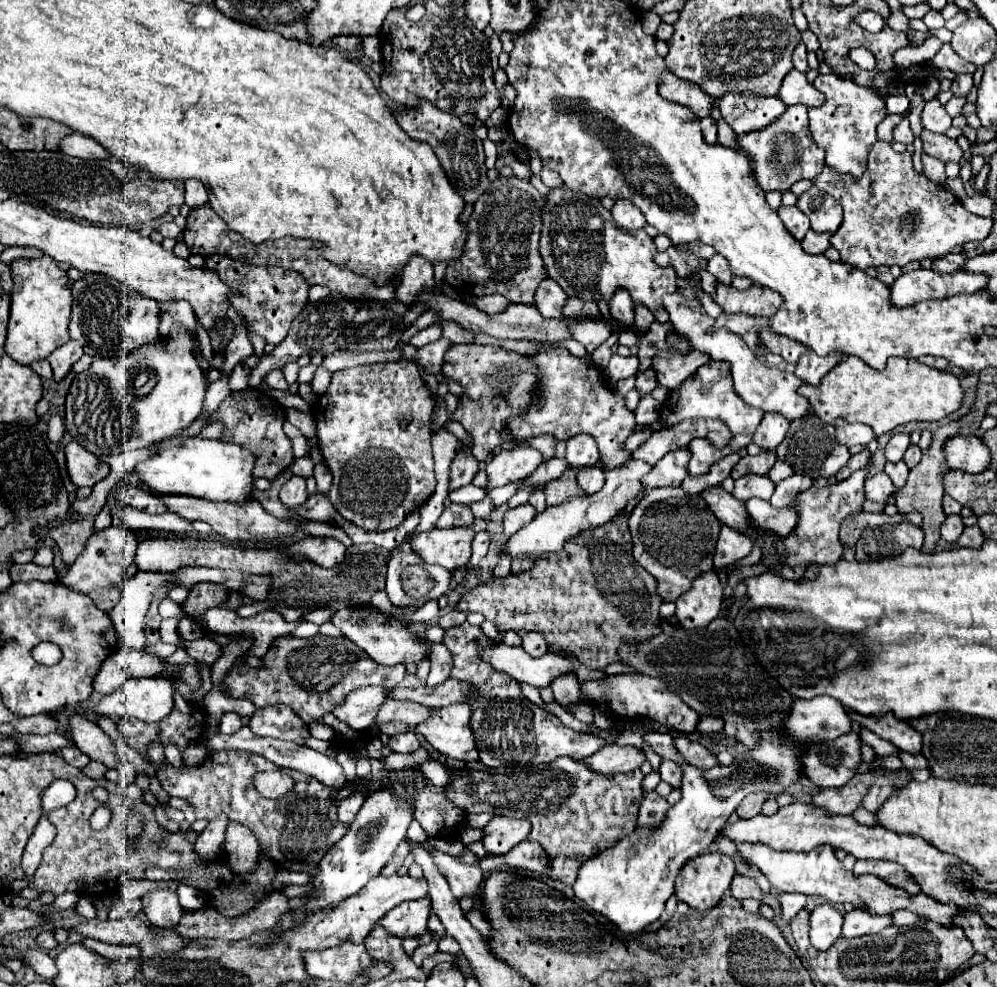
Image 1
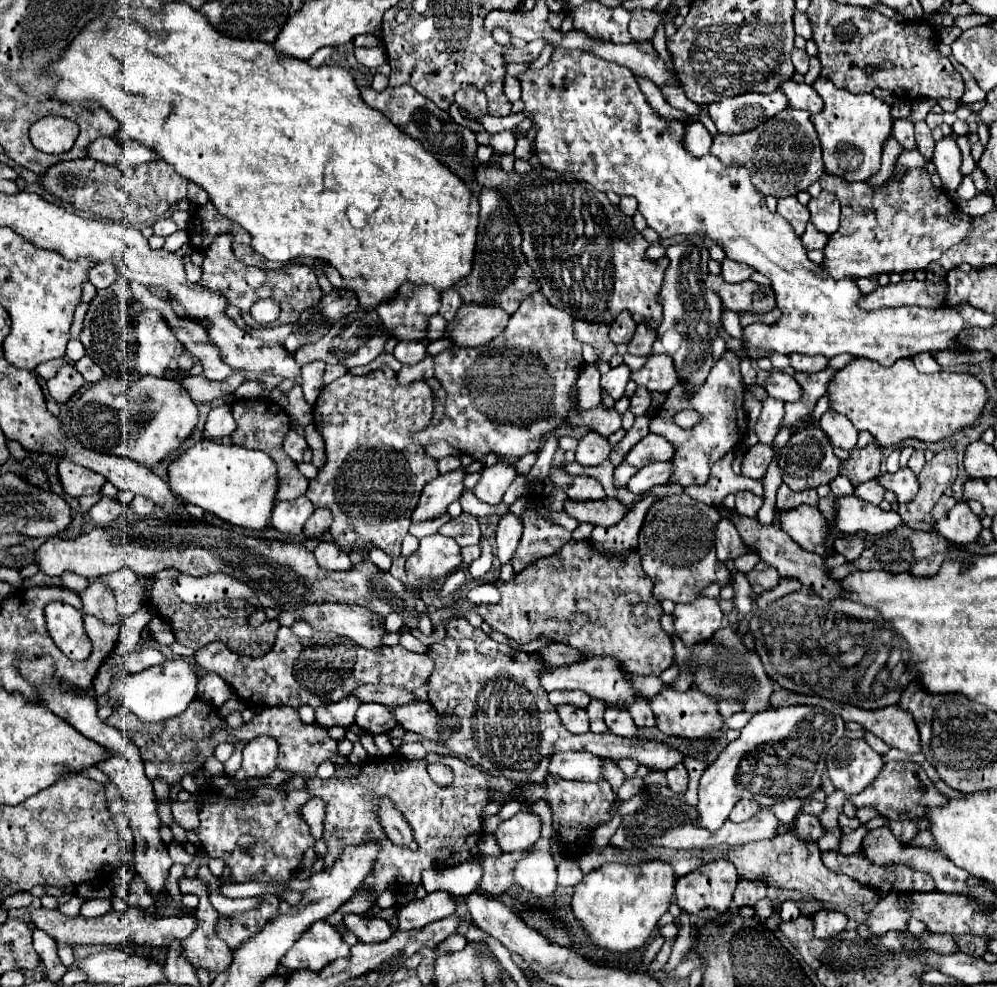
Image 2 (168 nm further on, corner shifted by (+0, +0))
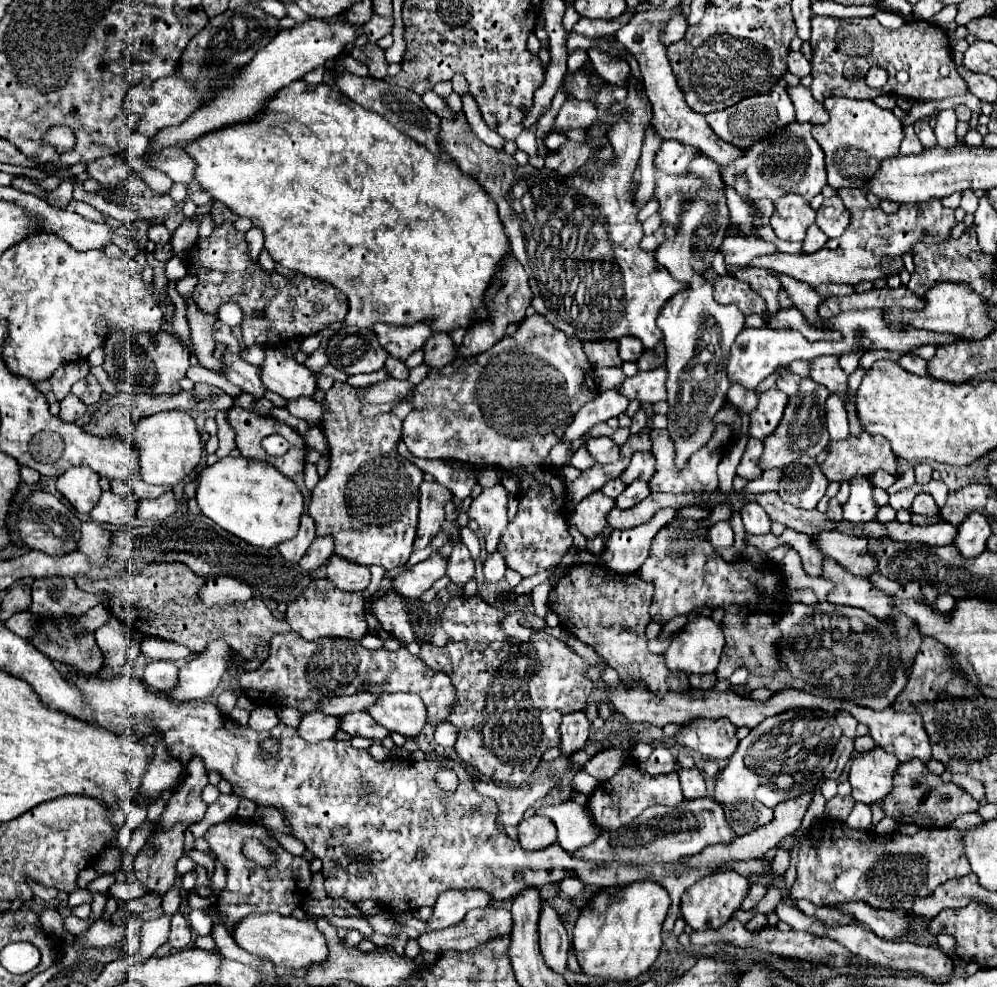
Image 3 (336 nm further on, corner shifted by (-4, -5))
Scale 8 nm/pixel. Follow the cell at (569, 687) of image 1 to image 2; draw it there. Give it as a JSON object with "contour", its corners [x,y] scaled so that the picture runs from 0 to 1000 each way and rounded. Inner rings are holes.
{"contour":[[[566,712],[566,714],[560,714],[558,720],[560,720],[564,733],[568,735],[568,739],[572,743],[588,743],[588,741],[592,741],[592,728],[590,728],[588,718]]]}

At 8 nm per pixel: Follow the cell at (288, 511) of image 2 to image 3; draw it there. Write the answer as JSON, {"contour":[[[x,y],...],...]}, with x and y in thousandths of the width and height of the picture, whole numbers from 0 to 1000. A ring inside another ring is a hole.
{"contour":[[[305,521],[303,527],[301,527],[299,541],[293,547],[281,551],[279,557],[281,557],[281,561],[287,569],[301,569],[301,565],[307,561],[307,557],[309,557],[309,553],[313,551],[315,545],[317,545],[315,527],[309,521]]]}

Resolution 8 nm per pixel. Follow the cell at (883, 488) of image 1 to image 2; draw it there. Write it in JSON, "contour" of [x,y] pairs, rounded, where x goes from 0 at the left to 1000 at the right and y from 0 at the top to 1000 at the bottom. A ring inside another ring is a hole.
{"contour":[[[873,485],[873,487],[869,487],[869,489],[863,489],[863,491],[857,495],[857,499],[859,499],[863,506],[867,506],[867,508],[871,508],[871,510],[875,510],[875,512],[883,512],[883,508],[887,506],[889,495],[881,489],[881,485]]]}

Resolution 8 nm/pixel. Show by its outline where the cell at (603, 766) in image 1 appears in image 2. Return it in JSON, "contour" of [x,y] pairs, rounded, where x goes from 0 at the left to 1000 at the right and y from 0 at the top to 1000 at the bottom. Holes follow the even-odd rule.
{"contour":[[[588,761],[556,763],[552,767],[550,783],[578,791],[602,791],[606,789],[606,769]]]}

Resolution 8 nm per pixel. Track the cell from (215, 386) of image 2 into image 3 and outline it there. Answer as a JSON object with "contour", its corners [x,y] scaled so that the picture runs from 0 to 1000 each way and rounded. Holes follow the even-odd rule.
{"contour":[[[215,393],[215,399],[213,403],[209,405],[199,405],[195,401],[195,395],[191,397],[181,397],[181,399],[175,399],[175,401],[146,401],[146,399],[138,399],[138,401],[132,401],[132,399],[118,399],[118,401],[112,401],[106,409],[102,409],[98,413],[98,417],[92,421],[92,426],[82,432],[82,436],[86,440],[96,440],[100,444],[106,444],[106,442],[112,442],[112,440],[120,440],[124,444],[130,444],[134,440],[134,434],[138,432],[140,426],[160,417],[160,415],[229,415],[231,411],[235,411],[235,403],[229,401],[225,395],[221,393]]]}

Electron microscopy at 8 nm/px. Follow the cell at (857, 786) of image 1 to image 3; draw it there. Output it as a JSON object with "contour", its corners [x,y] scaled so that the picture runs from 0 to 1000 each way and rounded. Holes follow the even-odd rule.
{"contour":[[[911,770],[901,776],[901,782],[897,786],[897,802],[885,811],[885,817],[889,827],[903,835],[945,839],[945,837],[953,837],[963,825],[981,823],[983,813],[977,811],[971,802],[967,802],[957,792],[945,792],[945,788],[933,782],[925,770]]]}

